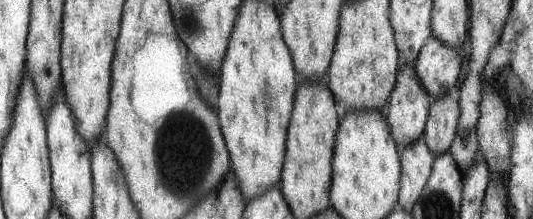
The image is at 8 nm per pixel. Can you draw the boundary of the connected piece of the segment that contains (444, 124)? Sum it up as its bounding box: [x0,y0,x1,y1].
[422,95,459,156]

